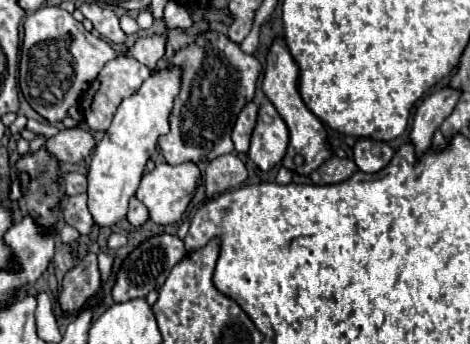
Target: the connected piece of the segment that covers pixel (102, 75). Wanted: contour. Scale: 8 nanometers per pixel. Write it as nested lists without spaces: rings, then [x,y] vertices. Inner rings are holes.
[[[135,58],[109,60],[80,100],[80,108],[83,110],[83,116],[89,129],[93,132],[106,131],[121,100],[135,94],[149,76],[151,76],[151,70]]]

